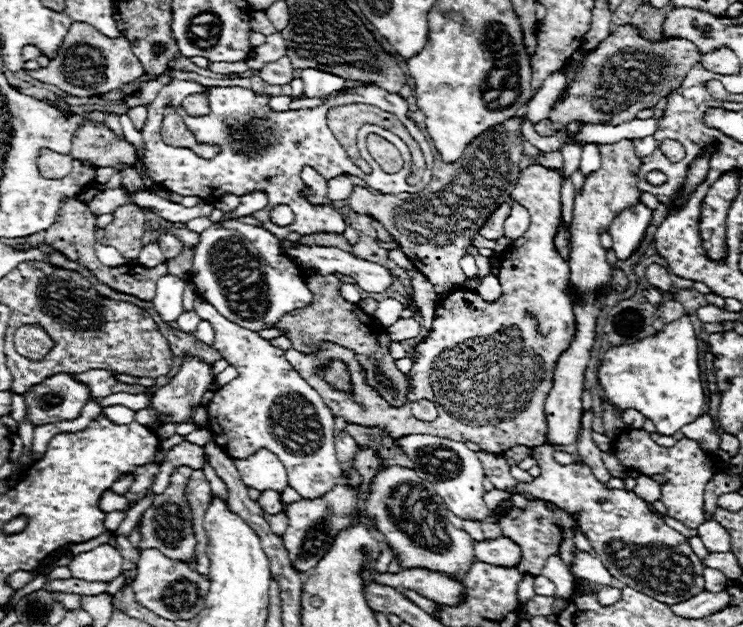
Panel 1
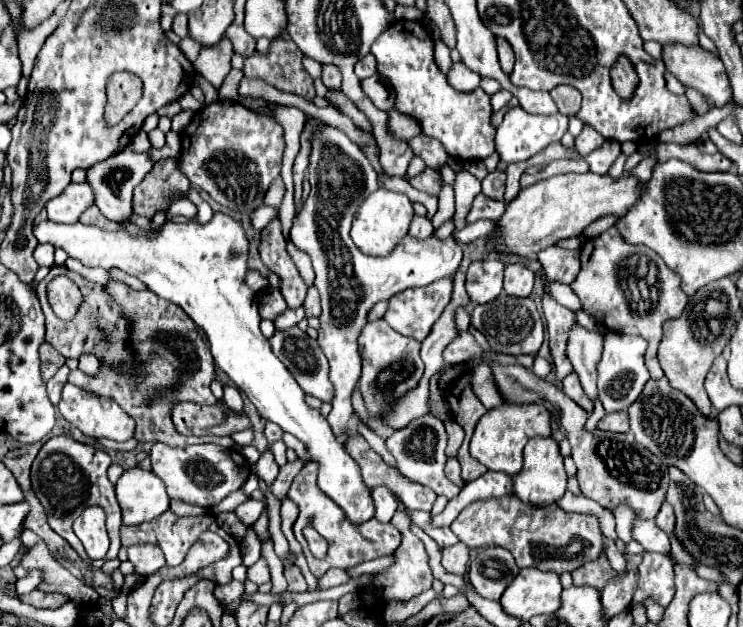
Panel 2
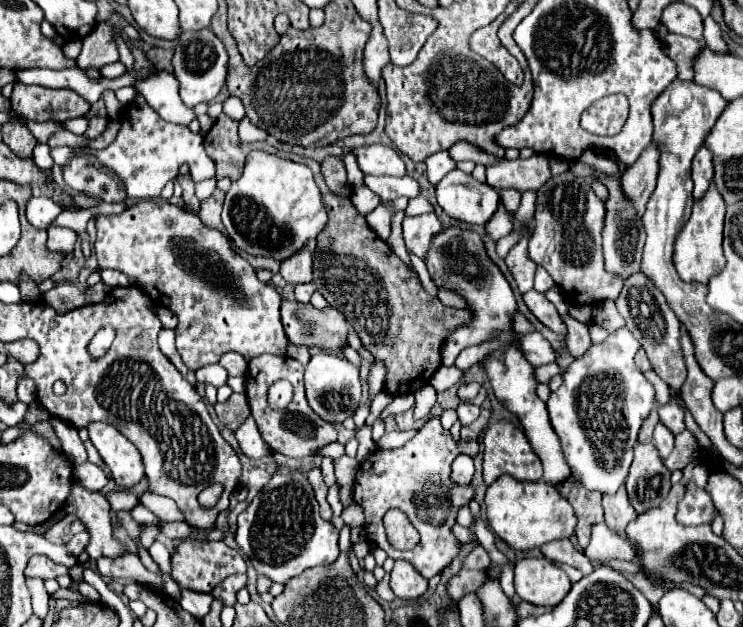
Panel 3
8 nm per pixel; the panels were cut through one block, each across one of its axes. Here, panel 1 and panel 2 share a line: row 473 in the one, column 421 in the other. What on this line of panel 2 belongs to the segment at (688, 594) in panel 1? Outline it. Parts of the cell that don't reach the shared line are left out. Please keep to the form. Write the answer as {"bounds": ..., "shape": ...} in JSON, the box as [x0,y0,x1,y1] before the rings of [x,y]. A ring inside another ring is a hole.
{"bounds":[370,512,434,604],"shape":[[[396,512],[394,518],[390,520],[390,524],[400,530],[400,534],[402,534],[402,544],[400,544],[398,550],[396,550],[396,562],[394,562],[388,570],[376,574],[374,580],[372,580],[372,584],[370,584],[370,586],[376,588],[378,600],[380,600],[382,604],[386,604],[388,600],[408,600],[408,598],[412,598],[412,596],[418,596],[420,592],[430,589],[434,580],[432,570],[430,570],[428,564],[429,558],[425,546],[417,536],[414,536],[414,534],[410,532],[410,518],[408,518],[404,512]]]}

